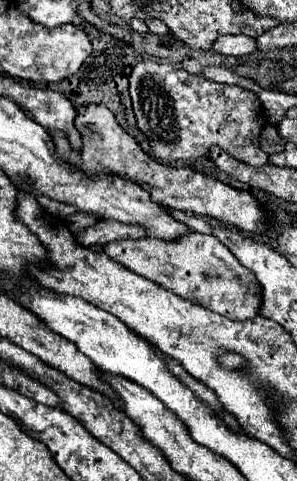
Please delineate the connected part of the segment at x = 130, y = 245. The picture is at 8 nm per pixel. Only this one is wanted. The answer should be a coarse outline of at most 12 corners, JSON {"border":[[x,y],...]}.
{"border":[[214,235],[108,243],[126,269],[222,317],[258,315],[252,271]]}

